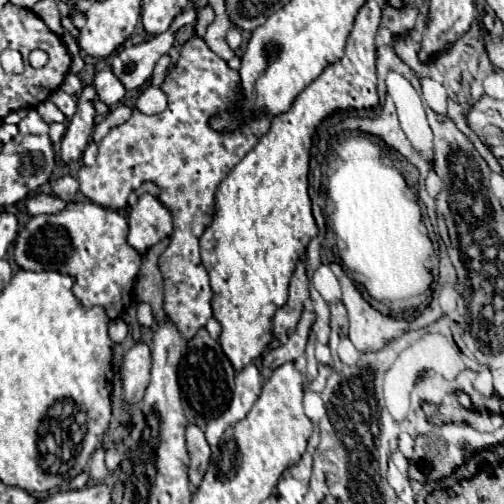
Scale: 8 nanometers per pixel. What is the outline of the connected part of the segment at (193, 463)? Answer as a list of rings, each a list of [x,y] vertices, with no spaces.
[[[190,425],[186,429],[186,447],[188,447],[188,453],[190,453],[188,477],[190,477],[190,483],[194,487],[198,487],[206,469],[208,469],[208,463],[210,463],[210,447],[208,447],[206,437],[204,437],[200,427]]]

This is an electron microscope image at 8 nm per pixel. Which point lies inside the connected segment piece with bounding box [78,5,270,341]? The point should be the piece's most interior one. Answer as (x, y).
(177, 149)

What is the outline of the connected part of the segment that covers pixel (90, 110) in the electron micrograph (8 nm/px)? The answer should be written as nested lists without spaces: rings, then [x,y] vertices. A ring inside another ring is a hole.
[[[92,83],[84,85],[82,91],[78,93],[76,113],[70,119],[66,135],[62,137],[62,145],[60,145],[62,161],[70,163],[70,161],[78,159],[82,155],[84,147],[88,145],[88,139],[90,139],[92,129],[94,129],[94,117],[96,117],[94,103],[96,101],[98,101],[98,93],[96,93],[94,85]]]

